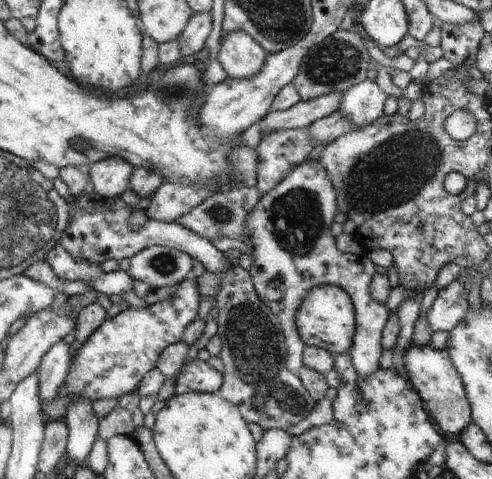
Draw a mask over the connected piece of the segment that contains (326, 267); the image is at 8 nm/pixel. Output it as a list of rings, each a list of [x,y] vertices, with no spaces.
[[[303,160],[277,182],[269,192],[261,195],[250,213],[245,216],[245,230],[251,249],[248,272],[254,291],[265,308],[269,308],[281,325],[285,343],[283,366],[295,374],[301,367],[304,344],[295,328],[295,310],[299,308],[307,290],[319,284],[334,284],[347,293],[356,313],[355,334],[348,350],[351,366],[357,376],[369,376],[375,372],[381,354],[381,329],[388,316],[386,305],[375,302],[369,296],[369,282],[374,275],[374,264],[364,254],[339,252],[329,225],[337,210],[335,190],[321,168],[319,160]]]

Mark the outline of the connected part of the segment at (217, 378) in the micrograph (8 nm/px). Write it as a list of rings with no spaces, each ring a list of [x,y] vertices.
[[[195,358],[183,367],[177,375],[175,384],[178,394],[191,392],[215,394],[222,386],[222,374],[215,371],[207,361]]]

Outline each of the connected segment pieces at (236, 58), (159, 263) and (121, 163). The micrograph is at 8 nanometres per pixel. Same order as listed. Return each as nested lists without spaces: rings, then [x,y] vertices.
[[[243,30],[220,36],[216,59],[229,78],[241,80],[257,75],[262,70],[265,56],[262,46]]]
[[[153,245],[131,258],[128,273],[153,288],[175,286],[191,277],[193,259],[183,250]]]
[[[119,156],[90,165],[91,183],[95,186],[94,193],[106,199],[121,196],[129,189],[134,171],[133,166]]]

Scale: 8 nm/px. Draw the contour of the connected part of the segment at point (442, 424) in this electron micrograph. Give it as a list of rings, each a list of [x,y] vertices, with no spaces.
[[[409,344],[403,352],[403,372],[407,374],[407,380],[417,392],[423,409],[433,418],[432,422],[437,429],[445,434],[459,434],[471,423],[465,388],[459,378],[459,372],[455,372],[455,368],[451,366],[451,360],[444,349],[434,349],[428,344]]]

